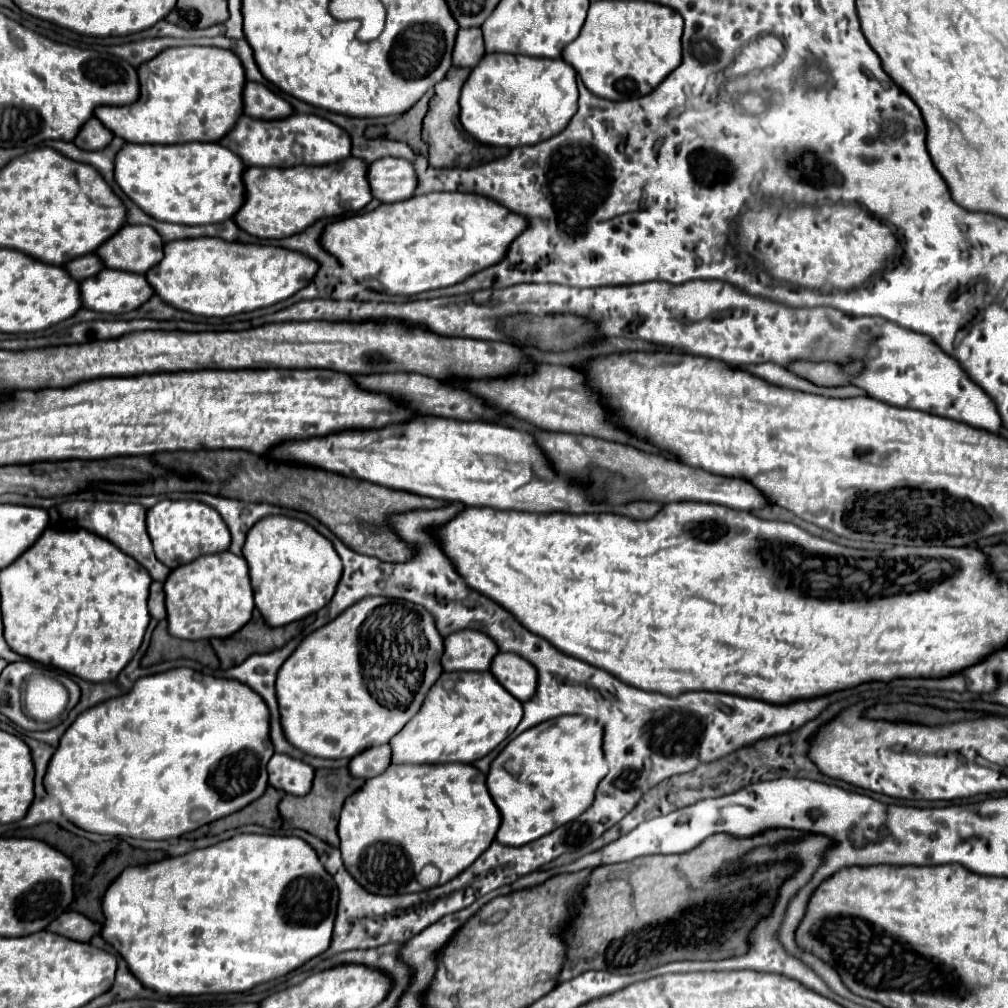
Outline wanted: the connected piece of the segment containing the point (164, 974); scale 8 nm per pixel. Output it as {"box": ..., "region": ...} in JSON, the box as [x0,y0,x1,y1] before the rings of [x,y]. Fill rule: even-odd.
{"box":[102,834,338,994],"region":[[[236,834],[228,840],[222,840],[214,846],[192,850],[182,856],[166,858],[160,862],[152,862],[146,866],[132,866],[126,868],[106,890],[102,900],[104,910],[104,926],[102,936],[108,940],[128,962],[134,976],[148,988],[162,992],[162,994],[228,994],[228,992],[246,992],[258,984],[270,982],[274,978],[286,976],[288,972],[300,968],[310,958],[326,952],[332,942],[332,928],[338,908],[338,888],[334,878],[322,866],[316,850],[298,836],[268,836],[268,834]]]}

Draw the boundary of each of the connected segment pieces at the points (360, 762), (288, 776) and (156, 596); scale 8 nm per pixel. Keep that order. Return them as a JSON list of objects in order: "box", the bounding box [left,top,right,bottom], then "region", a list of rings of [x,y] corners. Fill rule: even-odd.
[{"box":[350,746,392,778],"region":[[[374,746],[350,760],[350,774],[356,778],[374,778],[382,774],[392,760],[390,746]]]},{"box":[268,754,314,796],"region":[[[274,754],[268,762],[270,786],[294,796],[304,796],[312,788],[314,768],[288,754]]]},{"box":[148,582,166,620],"region":[[[152,582],[152,586],[150,586],[150,598],[148,598],[148,610],[150,610],[150,616],[154,620],[164,620],[166,618],[162,582]]]}]

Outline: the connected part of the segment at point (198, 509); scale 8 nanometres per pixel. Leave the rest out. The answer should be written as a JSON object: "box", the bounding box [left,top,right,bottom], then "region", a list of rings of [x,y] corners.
{"box":[146,500,230,570],"region":[[[162,500],[152,506],[146,514],[146,528],[148,536],[154,546],[154,554],[164,566],[170,570],[188,564],[204,554],[218,554],[228,550],[230,546],[230,532],[222,522],[220,514],[202,502],[196,500]]]}

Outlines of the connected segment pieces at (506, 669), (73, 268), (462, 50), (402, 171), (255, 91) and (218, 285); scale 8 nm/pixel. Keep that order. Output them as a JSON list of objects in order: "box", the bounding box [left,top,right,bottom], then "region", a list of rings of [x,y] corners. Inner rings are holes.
[{"box":[490,652,536,702],"region":[[[498,652],[490,672],[520,702],[530,700],[536,692],[536,668],[514,652]]]},{"box":[66,254,104,282],"region":[[[86,254],[86,256],[80,256],[80,258],[74,258],[72,262],[66,264],[66,270],[72,274],[74,280],[82,282],[90,276],[96,276],[104,266],[104,262],[96,256],[96,254]]]},{"box":[452,28,484,68],"region":[[[470,28],[470,30],[458,30],[456,36],[456,46],[452,54],[454,66],[466,66],[474,68],[480,58],[484,56],[484,40],[482,40],[482,30],[480,28]]]},{"box":[368,158,418,202],"region":[[[382,158],[370,164],[368,180],[374,198],[380,202],[400,202],[414,196],[418,186],[414,166],[404,158]]]},{"box":[244,82,294,120],"region":[[[248,82],[244,88],[244,114],[262,120],[274,120],[294,114],[294,108],[264,84]]]},{"box":[146,238,320,318],"region":[[[186,238],[168,242],[162,262],[148,270],[146,278],[166,304],[198,316],[224,318],[290,298],[314,280],[318,268],[320,264],[310,256],[280,246],[226,242],[222,238]],[[234,284],[242,284],[242,292],[234,294]]]}]

